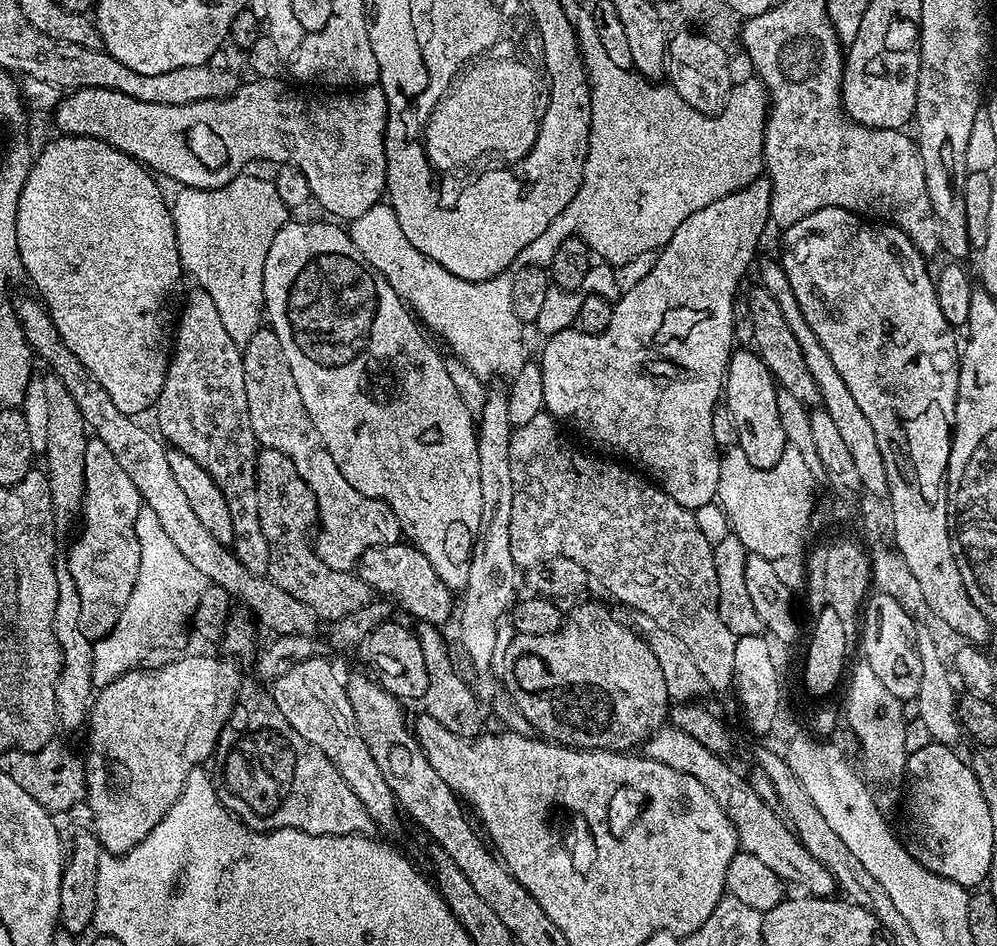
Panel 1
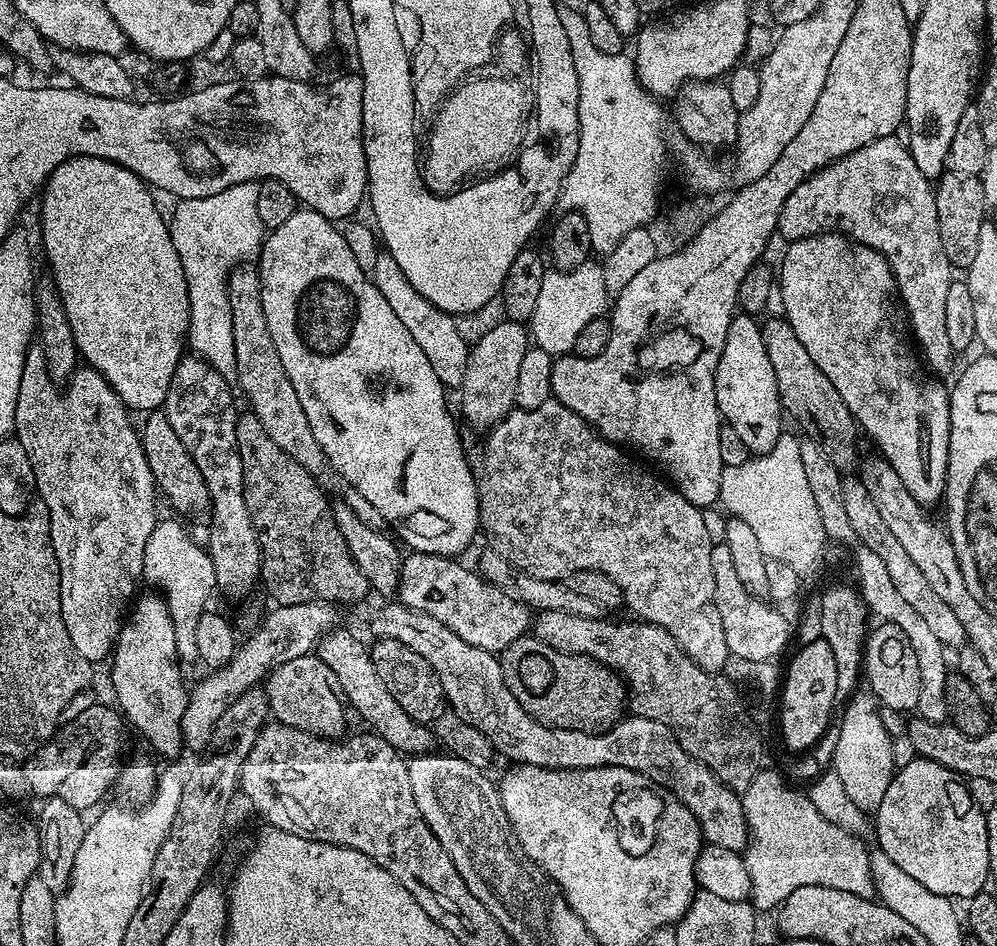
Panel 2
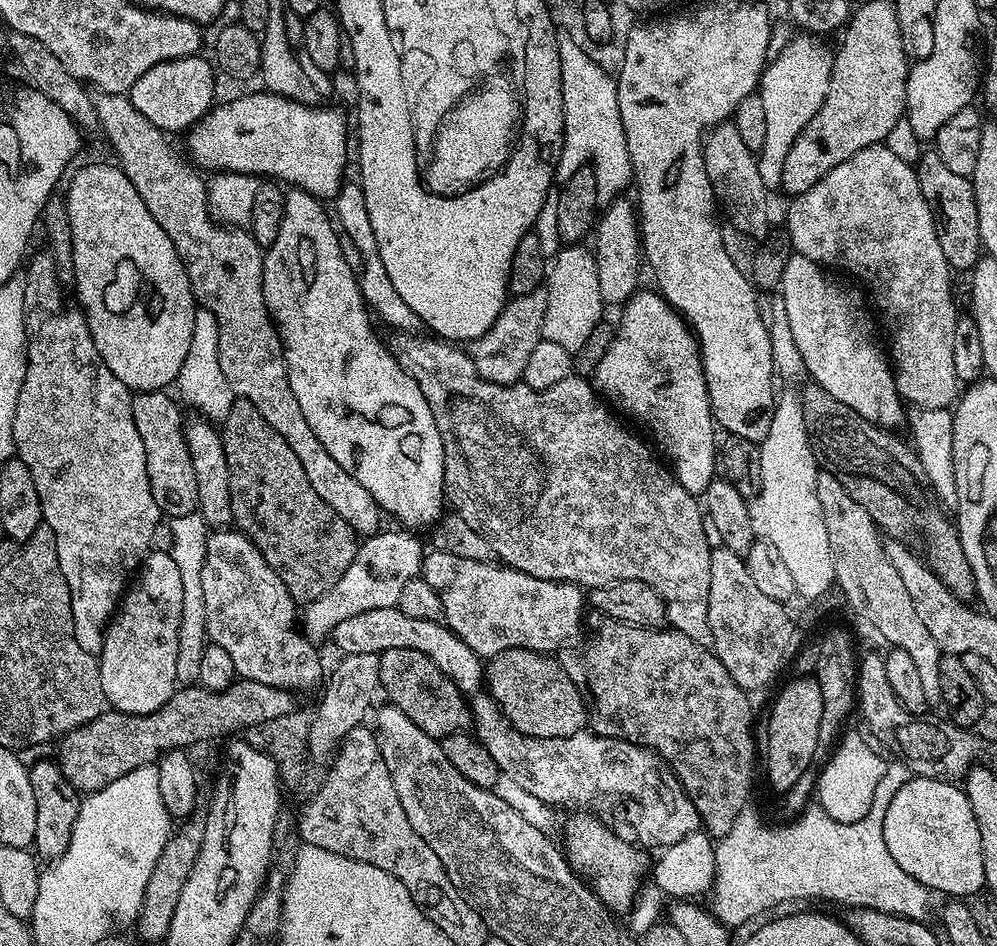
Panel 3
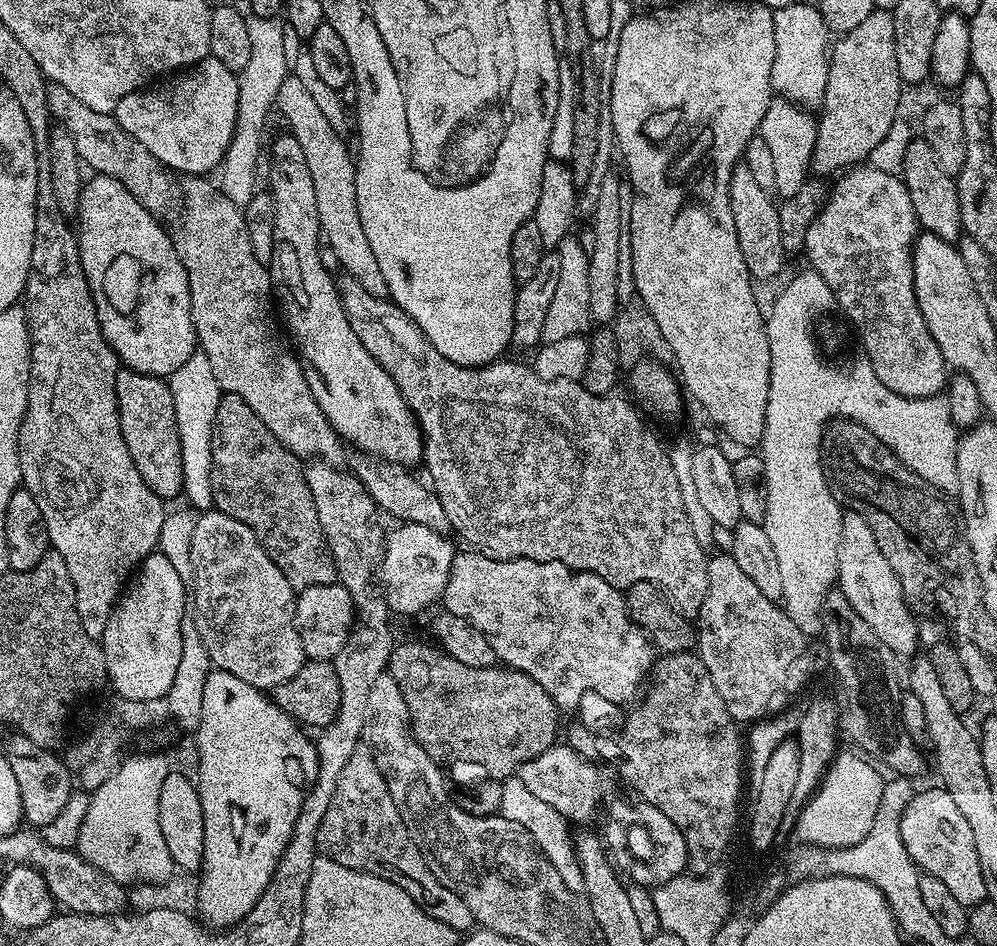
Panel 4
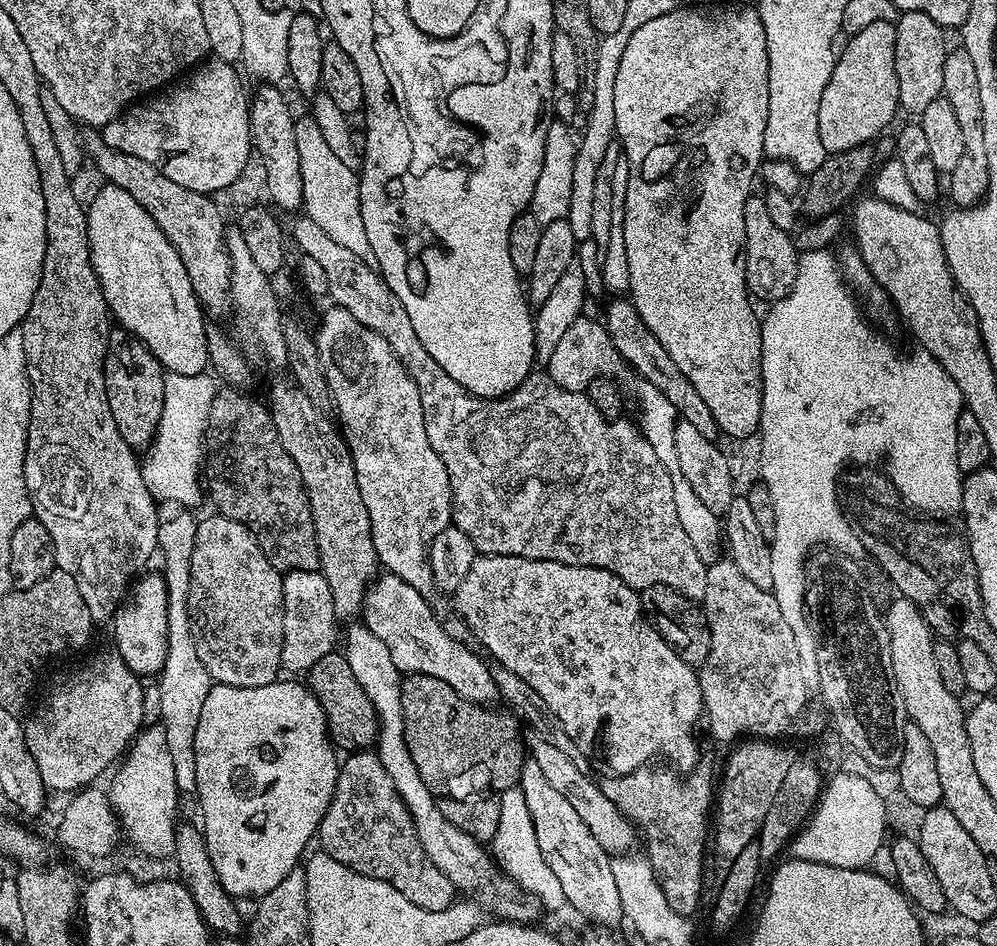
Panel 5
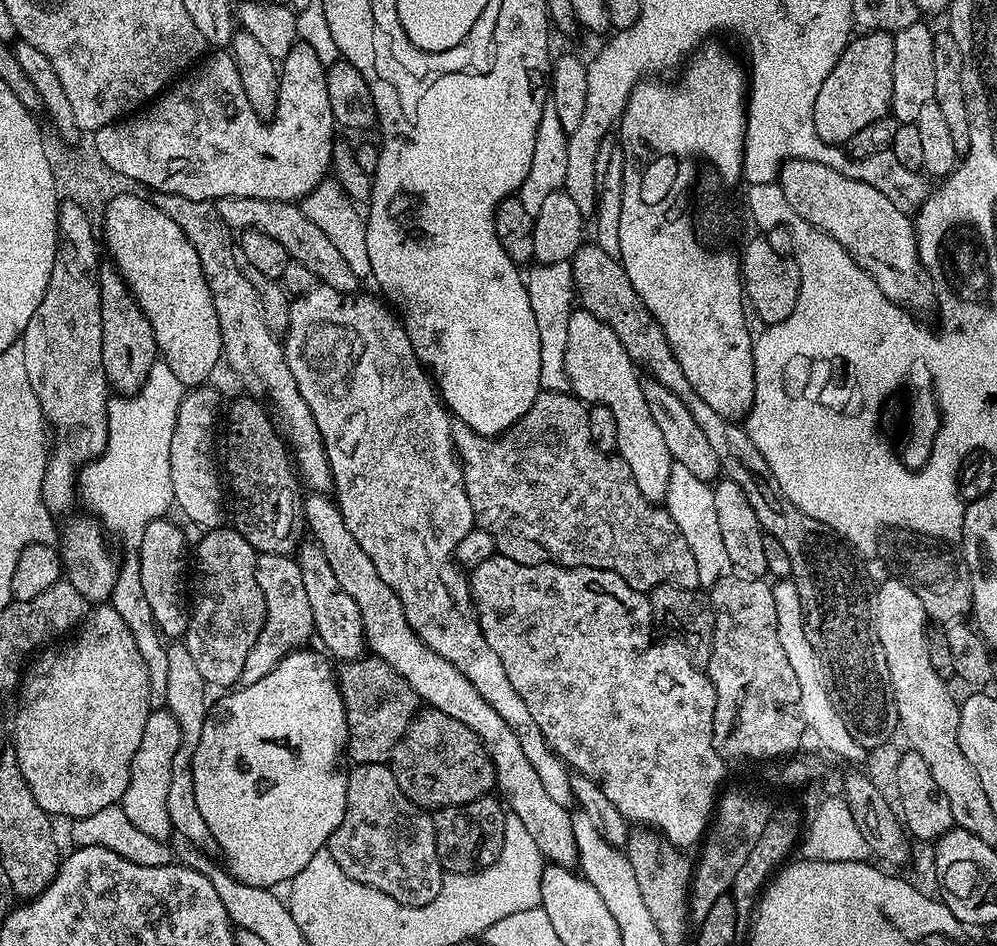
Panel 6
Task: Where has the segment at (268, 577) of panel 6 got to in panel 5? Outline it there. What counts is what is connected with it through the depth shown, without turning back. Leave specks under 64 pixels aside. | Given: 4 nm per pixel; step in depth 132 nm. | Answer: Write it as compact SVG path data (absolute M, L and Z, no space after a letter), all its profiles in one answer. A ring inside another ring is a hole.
M294 570L283 573L282 606L282 654L280 667L285 673L306 674L318 662L318 658L326 658L337 647L338 621L334 610L334 594L330 594L330 582L326 582L319 570Z

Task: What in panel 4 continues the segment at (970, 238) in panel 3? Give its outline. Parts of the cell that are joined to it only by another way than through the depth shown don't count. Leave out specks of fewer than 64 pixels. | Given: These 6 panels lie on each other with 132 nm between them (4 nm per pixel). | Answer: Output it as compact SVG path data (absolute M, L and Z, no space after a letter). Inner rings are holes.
M916 138L905 146L902 179L906 190L910 190L910 202L914 202L917 225L923 231L956 244L962 236L962 214L958 210L956 182L950 174L946 174L946 170L938 167L936 157L930 150L930 142Z

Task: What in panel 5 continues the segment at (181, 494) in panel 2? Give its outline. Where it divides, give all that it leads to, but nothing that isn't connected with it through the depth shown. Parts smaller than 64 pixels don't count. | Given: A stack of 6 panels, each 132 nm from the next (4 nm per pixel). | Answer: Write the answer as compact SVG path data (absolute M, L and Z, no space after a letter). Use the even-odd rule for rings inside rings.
M119 326L109 331L108 353L104 359L106 398L110 402L110 414L114 414L114 426L118 426L118 434L122 434L133 450L147 449L156 439L158 422L162 418L165 371L158 358L150 354L138 337L131 336Z

